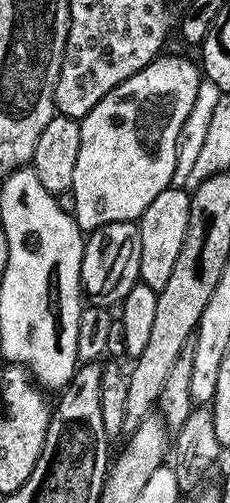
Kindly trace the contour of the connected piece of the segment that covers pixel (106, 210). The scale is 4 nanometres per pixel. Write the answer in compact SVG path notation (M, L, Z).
M168 55L157 57L143 71L131 75L123 83L119 83L119 87L107 91L107 95L103 95L103 99L99 99L99 103L95 103L95 107L91 107L91 111L87 116L81 118L79 159L75 159L75 179L73 180L72 189L76 198L75 220L82 231L92 231L103 227L107 223L137 221L143 215L143 211L147 211L151 199L155 199L155 195L159 195L159 191L172 186L172 176L175 173L178 145L181 142L181 128L183 127L183 123L187 123L187 115L191 115L191 107L195 103L197 92L203 80L202 70L196 64L194 65L185 57L168 57Z

